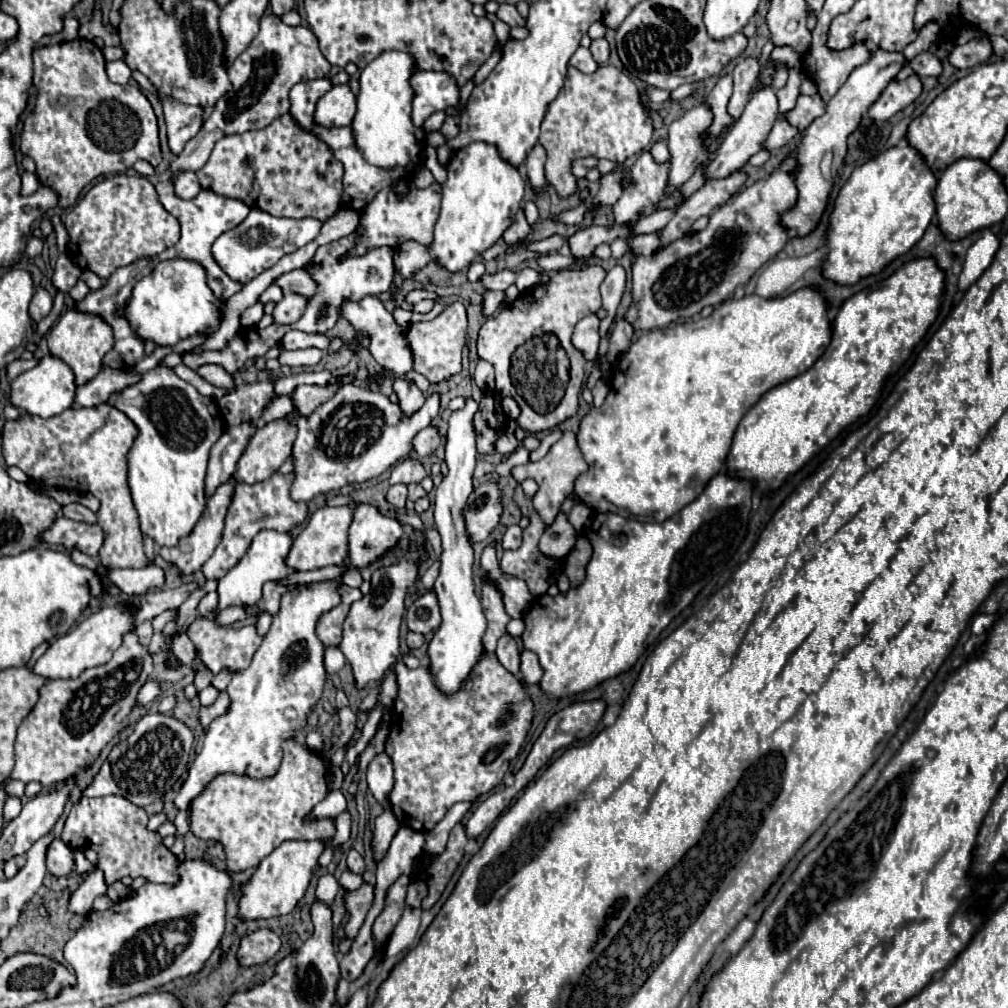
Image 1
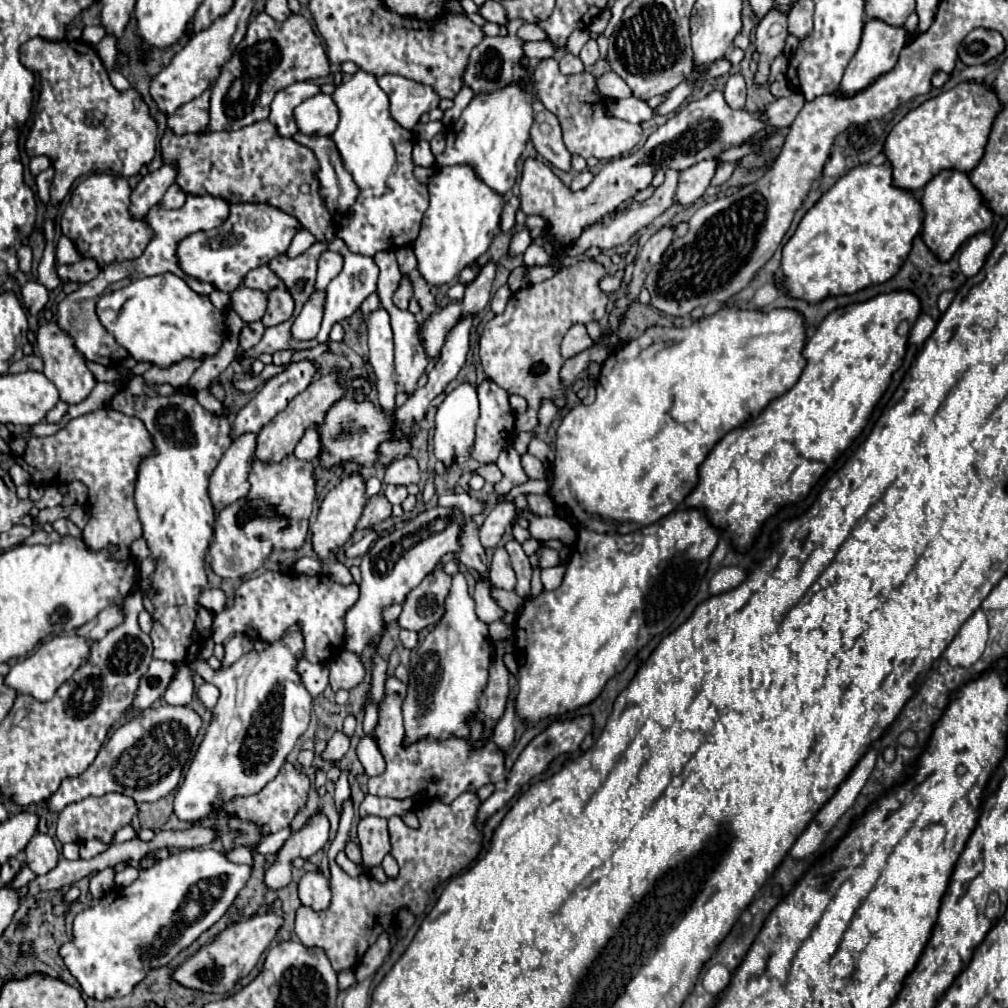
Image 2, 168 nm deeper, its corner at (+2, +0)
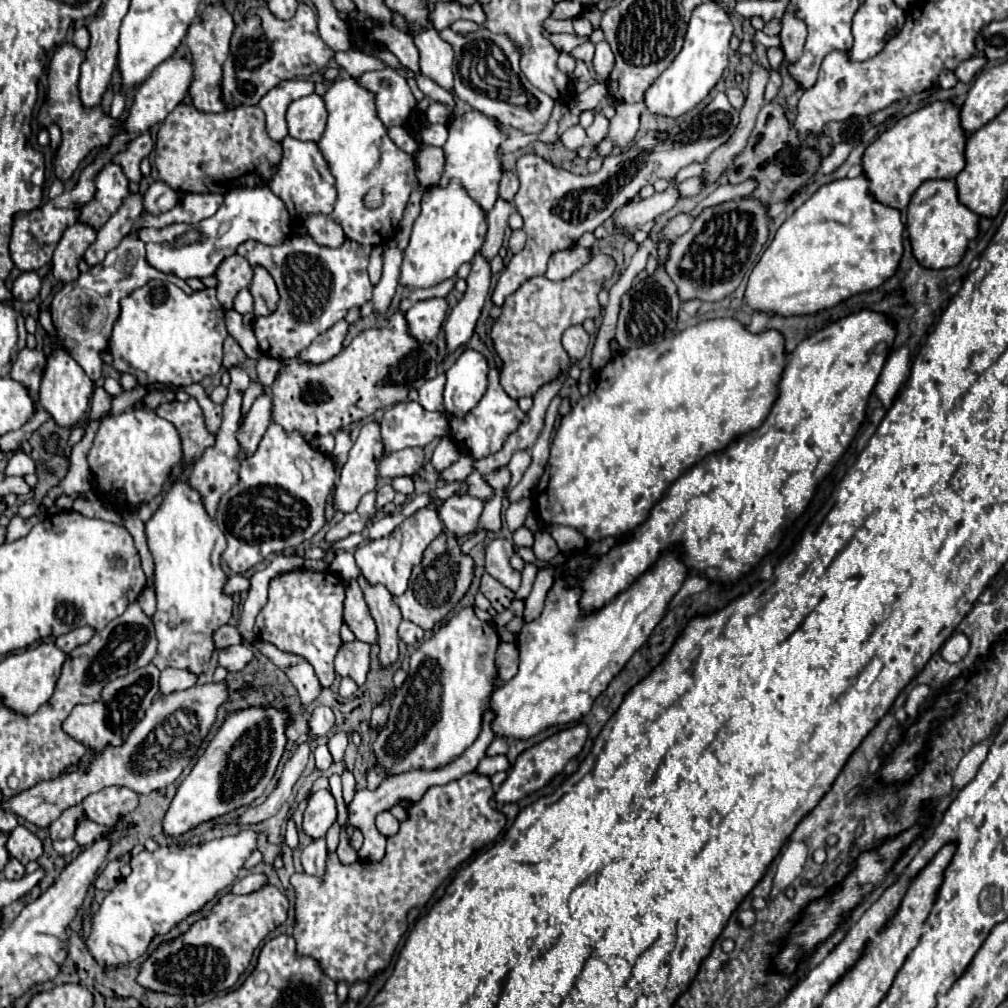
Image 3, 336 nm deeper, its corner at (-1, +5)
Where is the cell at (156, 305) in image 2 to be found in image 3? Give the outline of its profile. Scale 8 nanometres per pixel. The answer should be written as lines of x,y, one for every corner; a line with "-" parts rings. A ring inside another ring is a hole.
150,280
142,288
120,300
120,316
114,322
110,336
110,354
114,356
114,368
120,372
136,374
138,384
164,382
172,386
188,386
200,382
204,376
212,376
222,368
222,344
228,336
224,313
215,288
206,287
188,295
172,282

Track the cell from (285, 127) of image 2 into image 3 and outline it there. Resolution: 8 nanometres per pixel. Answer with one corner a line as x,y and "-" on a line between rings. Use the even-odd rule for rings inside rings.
286,80
272,88
262,100
260,106
266,114
266,130
274,140
284,140
288,136
286,124
286,108
290,102
308,96
314,92
314,82
310,80

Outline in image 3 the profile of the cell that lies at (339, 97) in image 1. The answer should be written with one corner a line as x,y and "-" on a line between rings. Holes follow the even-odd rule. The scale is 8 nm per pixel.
318,94
304,96
300,100
294,100
288,106
286,122
288,122
288,134
298,140
320,140
324,134
328,120
328,110
324,108
324,98

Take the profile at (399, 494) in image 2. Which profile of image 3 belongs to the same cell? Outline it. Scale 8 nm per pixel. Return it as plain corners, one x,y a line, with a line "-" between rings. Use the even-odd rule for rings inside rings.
384,484
384,486
380,486
380,488
378,488
378,498
376,498
376,506
378,506
378,508
382,508
384,504
392,502
392,500
394,500
394,496
396,496
396,490
392,488
392,484

